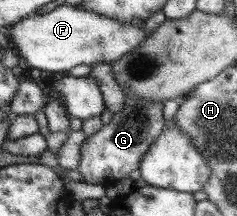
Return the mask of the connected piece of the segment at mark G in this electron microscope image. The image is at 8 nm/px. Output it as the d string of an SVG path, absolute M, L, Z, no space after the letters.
M124 93L121 110L111 116L107 124L85 137L79 146L77 172L85 184L105 185L127 178L140 167L142 158L164 129L162 103Z

